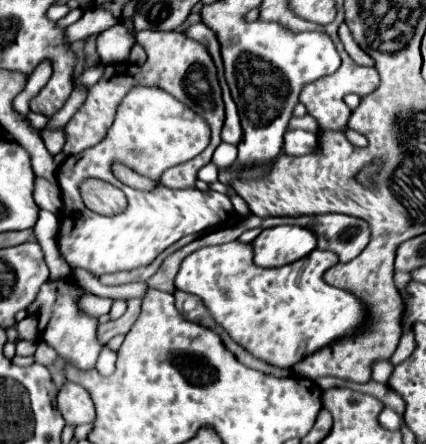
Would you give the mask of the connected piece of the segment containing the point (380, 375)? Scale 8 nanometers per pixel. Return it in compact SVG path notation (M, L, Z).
M380 360L380 362L376 362L374 366L372 366L372 380L376 380L376 382L386 382L388 380L388 376L392 374L392 364L388 362L388 360Z

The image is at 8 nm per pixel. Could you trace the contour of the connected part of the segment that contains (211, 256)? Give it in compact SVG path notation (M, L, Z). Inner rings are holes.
M234 240L220 246L206 246L186 256L176 276L176 288L198 296L230 338L246 348L254 358L278 368L292 368L306 356L312 356L342 338L350 338L370 324L370 306L364 298L356 296L352 290L336 288L322 280L324 270L334 264L338 264L338 256L334 252L316 248L292 264L280 268L260 268L252 262L252 246Z

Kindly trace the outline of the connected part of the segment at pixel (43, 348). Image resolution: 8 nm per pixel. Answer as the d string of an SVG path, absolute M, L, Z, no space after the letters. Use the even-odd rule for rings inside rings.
M38 342L38 350L36 350L36 354L34 354L34 358L36 358L36 362L40 362L40 364L52 364L54 362L54 358L56 358L56 350L52 348L52 346L48 346L46 342Z

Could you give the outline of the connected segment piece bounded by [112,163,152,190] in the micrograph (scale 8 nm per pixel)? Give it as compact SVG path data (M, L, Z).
M115 163L114 166L112 166L112 171L120 182L130 187L141 190L148 190L148 188L152 188L152 182L150 182L150 180L146 180L146 177L140 176L120 163Z

